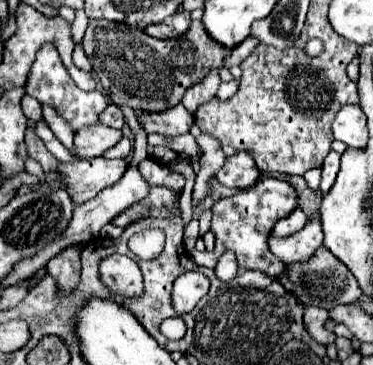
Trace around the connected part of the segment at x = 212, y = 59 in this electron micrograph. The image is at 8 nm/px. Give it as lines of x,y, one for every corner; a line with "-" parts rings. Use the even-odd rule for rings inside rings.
105,19
89,21
89,27
83,37
83,51
89,57
93,71
97,75
97,79
101,81
105,93
111,97
111,101
115,105
129,105
139,111
165,111
165,109
175,107
181,101
181,97
189,85
199,83
199,79
203,79
203,75
207,75
207,71
221,69
225,57
229,57
229,53
231,53
231,51
223,49
219,43
215,43
213,39
209,41
209,35
205,33
201,23
191,23
189,31
177,39
161,41
161,39
149,37
147,33
143,33
135,27
127,27
123,23
113,23
113,21
105,21

